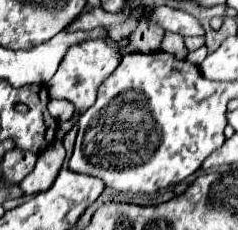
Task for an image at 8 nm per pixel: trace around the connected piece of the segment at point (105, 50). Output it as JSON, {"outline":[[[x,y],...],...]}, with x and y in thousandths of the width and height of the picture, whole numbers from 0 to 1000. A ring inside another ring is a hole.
{"outline":[[[403,165],[403,174],[361,174],[361,183],[336,183],[336,191],[311,191],[286,209],[277,243],[261,252],[252,270],[252,296],[244,313],[218,330],[218,348],[202,357],[202,400],[210,400],[210,426],[269,426],[286,443],[311,452],[311,504],[277,530],[261,530],[244,548],[244,591],[235,609],[261,609],[269,583],[311,548],[311,513],[336,513],[361,470],[378,470],[395,443],[403,443],[403,409],[412,409],[412,374],[496,296],[496,270],[513,270],[513,243],[521,243],[521,209],[538,200],[538,174],[513,165],[496,183],[496,200],[462,200],[454,174],[437,165]]]}

